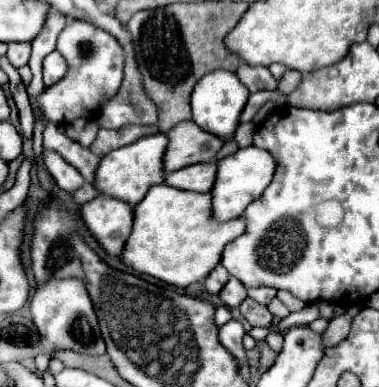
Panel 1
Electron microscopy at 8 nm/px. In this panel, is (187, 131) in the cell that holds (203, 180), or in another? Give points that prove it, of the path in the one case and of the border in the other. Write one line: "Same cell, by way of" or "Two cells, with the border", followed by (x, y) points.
Two cells, with the border (166, 174), (171, 173), (171, 171), (178, 171), (189, 165), (210, 163), (216, 160)

